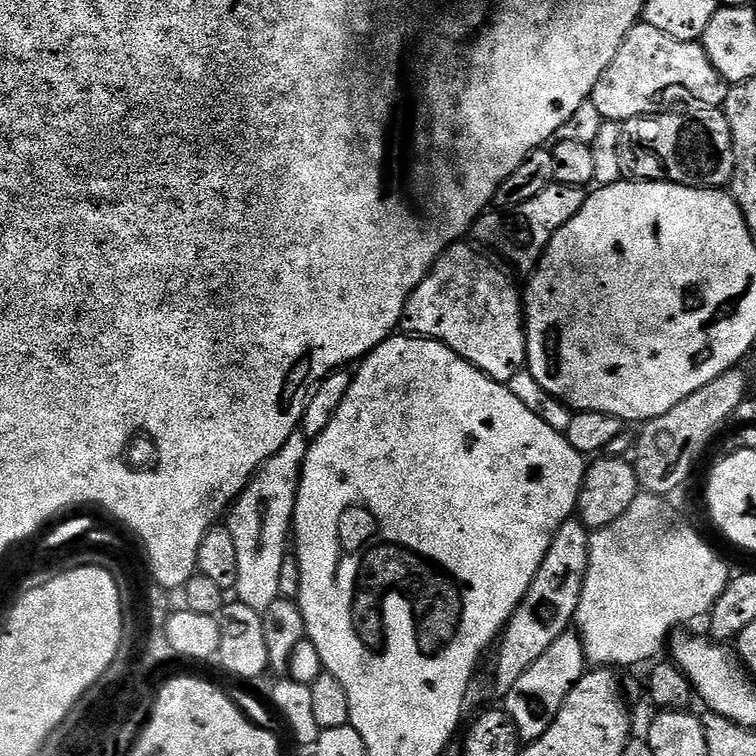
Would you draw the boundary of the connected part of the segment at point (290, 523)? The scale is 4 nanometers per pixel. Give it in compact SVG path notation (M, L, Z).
M298 430L286 438L286 446L274 454L274 458L267 460L246 487L244 493L236 499L226 516L226 527L230 534L234 534L234 547L238 550L238 582L234 589L238 594L239 603L250 606L256 612L263 614L281 595L280 579L284 576L284 555L290 552L290 533L294 528L296 515L296 490L300 482L300 472L304 469L306 454L308 453L309 437Z

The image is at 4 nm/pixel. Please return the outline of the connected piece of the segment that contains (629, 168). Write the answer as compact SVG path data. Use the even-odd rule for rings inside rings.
M723 107L689 108L692 108L689 112L661 111L659 114L623 121L618 158L622 161L625 174L638 180L666 180L669 184L691 188L723 189L731 185L734 142Z

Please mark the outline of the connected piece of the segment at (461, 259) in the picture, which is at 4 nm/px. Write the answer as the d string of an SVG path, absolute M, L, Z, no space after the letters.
M457 242L444 251L414 294L410 294L402 328L405 333L442 342L491 380L511 385L514 374L525 371L528 363L522 292L512 285L507 271L499 272L487 255L466 245Z

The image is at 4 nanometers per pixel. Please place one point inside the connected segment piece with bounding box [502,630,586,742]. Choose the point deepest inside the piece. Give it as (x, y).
(535, 701)

